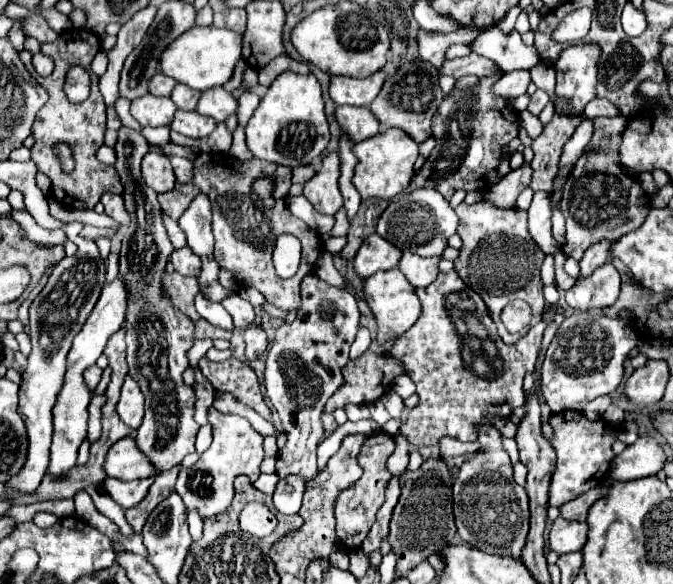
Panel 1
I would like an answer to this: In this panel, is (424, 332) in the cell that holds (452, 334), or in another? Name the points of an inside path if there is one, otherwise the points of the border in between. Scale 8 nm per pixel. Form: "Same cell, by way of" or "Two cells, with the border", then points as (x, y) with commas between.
Same cell, by way of (438, 335)

